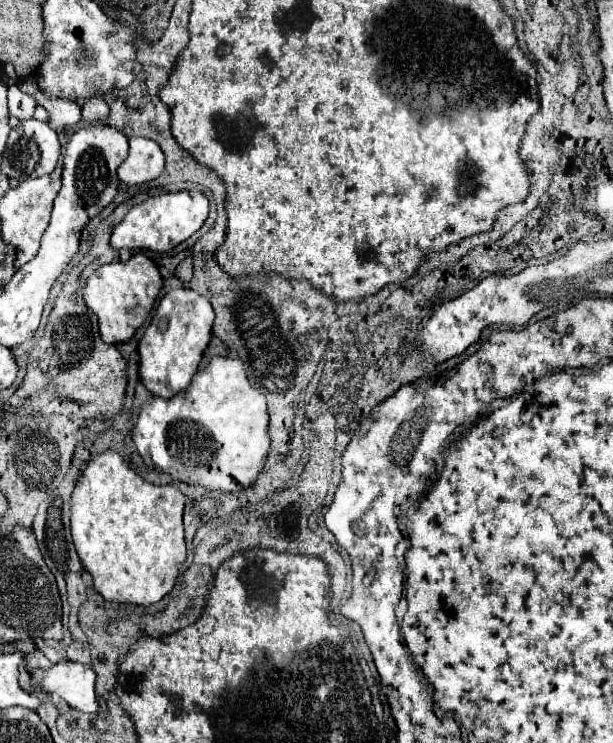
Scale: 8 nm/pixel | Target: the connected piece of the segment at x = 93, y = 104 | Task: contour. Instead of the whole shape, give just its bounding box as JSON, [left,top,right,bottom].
[82,96,110,124]

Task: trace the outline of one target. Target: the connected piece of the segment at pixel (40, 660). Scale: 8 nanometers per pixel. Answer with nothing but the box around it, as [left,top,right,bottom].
[25,650,52,673]

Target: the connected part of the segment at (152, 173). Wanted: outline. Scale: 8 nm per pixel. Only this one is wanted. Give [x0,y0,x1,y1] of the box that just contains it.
[118,138,164,184]

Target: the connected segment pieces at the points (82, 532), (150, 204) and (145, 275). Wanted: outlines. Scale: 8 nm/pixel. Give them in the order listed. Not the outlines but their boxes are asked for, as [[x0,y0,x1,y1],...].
[[72,450,186,606],[110,190,210,252],[84,254,162,344]]

